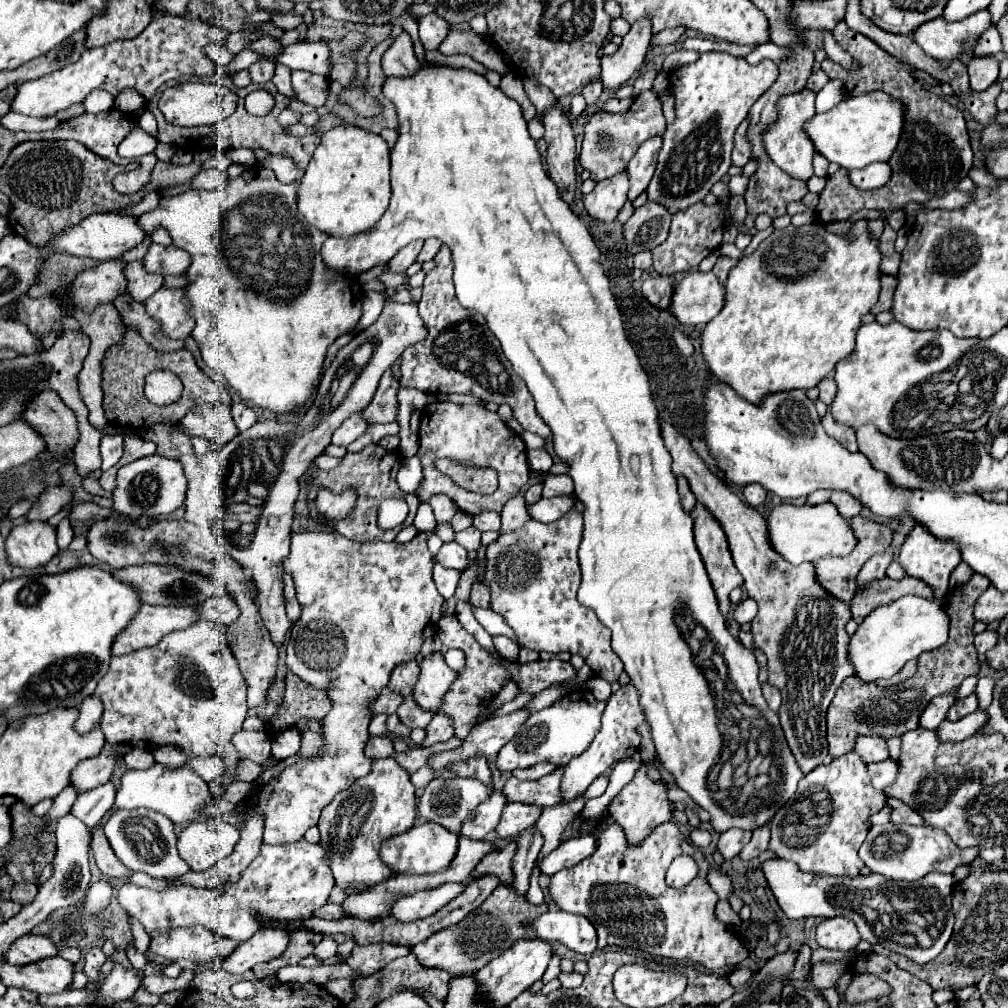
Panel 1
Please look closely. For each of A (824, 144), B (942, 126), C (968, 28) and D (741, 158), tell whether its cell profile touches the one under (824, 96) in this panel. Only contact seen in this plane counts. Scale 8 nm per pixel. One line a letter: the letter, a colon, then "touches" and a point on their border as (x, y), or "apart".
A: touches (832, 107)
B: touches (841, 82)
C: apart
D: apart

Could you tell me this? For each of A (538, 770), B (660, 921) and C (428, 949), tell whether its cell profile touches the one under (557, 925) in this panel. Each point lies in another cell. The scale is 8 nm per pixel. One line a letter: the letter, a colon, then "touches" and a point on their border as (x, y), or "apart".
A: apart
B: touches (587, 919)
C: touches (532, 917)

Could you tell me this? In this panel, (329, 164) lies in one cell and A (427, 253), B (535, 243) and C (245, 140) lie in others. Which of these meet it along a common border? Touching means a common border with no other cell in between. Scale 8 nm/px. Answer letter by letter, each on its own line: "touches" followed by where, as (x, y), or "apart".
A: apart
B: touches (383, 212)
C: touches (312, 153)

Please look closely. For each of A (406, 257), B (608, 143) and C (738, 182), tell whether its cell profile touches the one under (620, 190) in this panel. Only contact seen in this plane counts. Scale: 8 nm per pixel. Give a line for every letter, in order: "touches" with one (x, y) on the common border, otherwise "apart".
A: apart
B: touches (612, 175)
C: apart

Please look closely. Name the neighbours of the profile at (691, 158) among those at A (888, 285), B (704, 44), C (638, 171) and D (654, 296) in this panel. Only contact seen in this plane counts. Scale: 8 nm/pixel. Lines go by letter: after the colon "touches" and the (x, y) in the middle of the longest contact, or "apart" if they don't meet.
A: apart
B: touches (714, 50)
C: touches (656, 162)
D: apart

